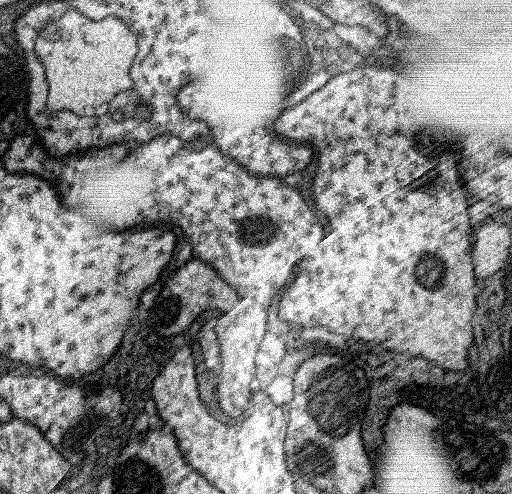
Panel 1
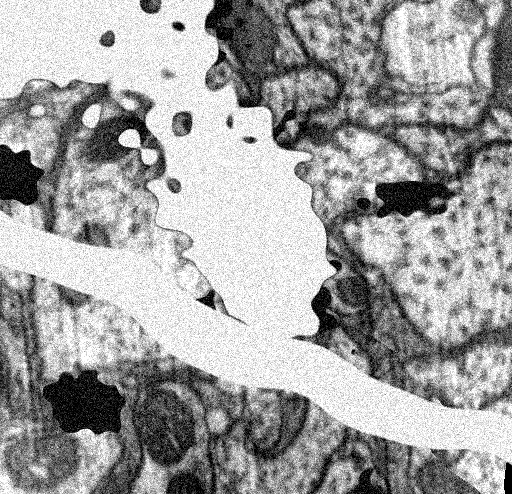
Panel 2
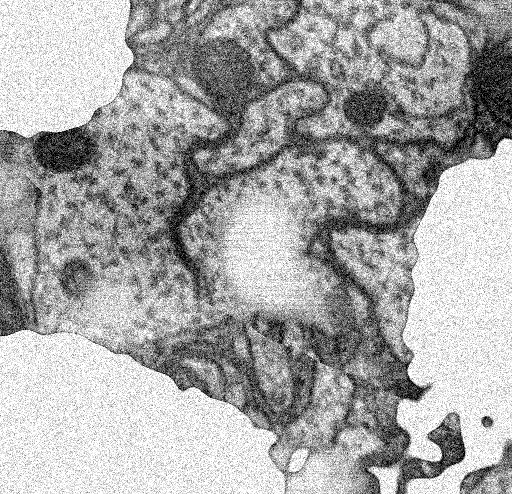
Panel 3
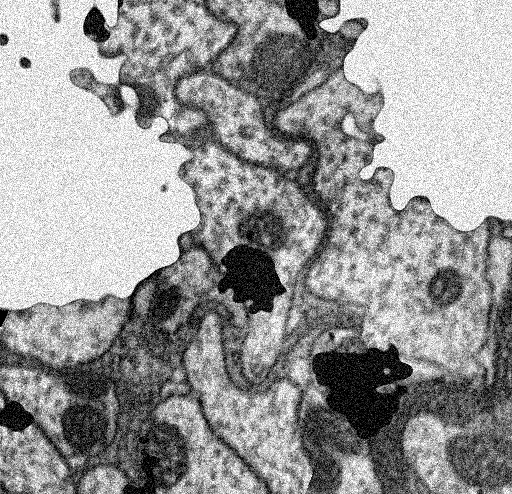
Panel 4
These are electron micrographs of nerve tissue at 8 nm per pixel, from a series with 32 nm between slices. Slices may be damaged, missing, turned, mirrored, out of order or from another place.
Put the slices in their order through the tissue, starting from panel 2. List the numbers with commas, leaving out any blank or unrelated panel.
2, 1, 3, 4

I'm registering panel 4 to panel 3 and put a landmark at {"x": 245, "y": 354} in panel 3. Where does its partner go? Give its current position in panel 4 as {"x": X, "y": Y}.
{"x": 290, "y": 324}

